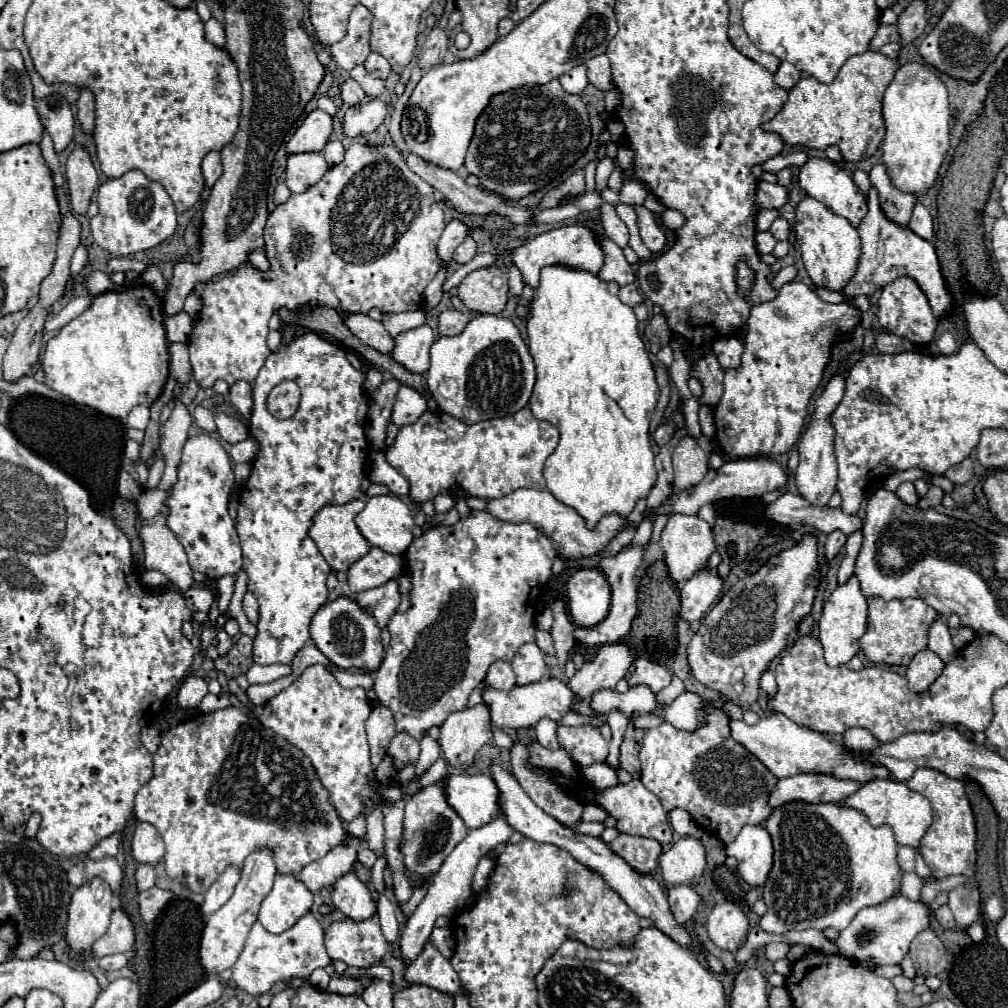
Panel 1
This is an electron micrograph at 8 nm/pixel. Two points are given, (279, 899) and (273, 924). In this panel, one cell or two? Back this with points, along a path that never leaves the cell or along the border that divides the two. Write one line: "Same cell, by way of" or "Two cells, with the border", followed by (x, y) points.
Same cell, by way of (280, 915)

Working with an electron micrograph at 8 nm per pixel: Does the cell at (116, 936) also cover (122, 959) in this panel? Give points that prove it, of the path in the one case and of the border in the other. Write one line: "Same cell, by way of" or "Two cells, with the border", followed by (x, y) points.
Two cells, with the border (95, 960), (101, 958), (102, 956), (109, 956), (110, 954), (130, 954)

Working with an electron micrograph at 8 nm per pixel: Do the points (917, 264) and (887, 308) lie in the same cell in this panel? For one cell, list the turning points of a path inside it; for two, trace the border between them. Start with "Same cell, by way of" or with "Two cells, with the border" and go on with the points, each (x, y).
Two cells, with the border (882, 291), (884, 286), (891, 284), (898, 278), (912, 278), (920, 287), (920, 290), (926, 294), (932, 312), (936, 320), (939, 321)

